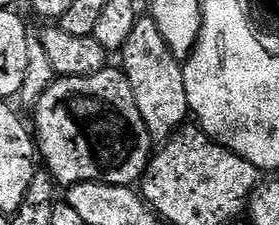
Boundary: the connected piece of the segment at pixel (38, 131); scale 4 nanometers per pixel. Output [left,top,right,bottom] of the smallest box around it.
[33,66,148,186]

